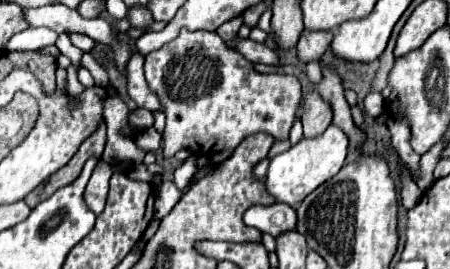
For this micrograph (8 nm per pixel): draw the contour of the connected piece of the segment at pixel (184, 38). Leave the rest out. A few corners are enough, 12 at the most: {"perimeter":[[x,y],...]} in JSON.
{"perimeter":[[216,32],[146,56],[164,158],[288,140],[294,76],[256,72]]}

